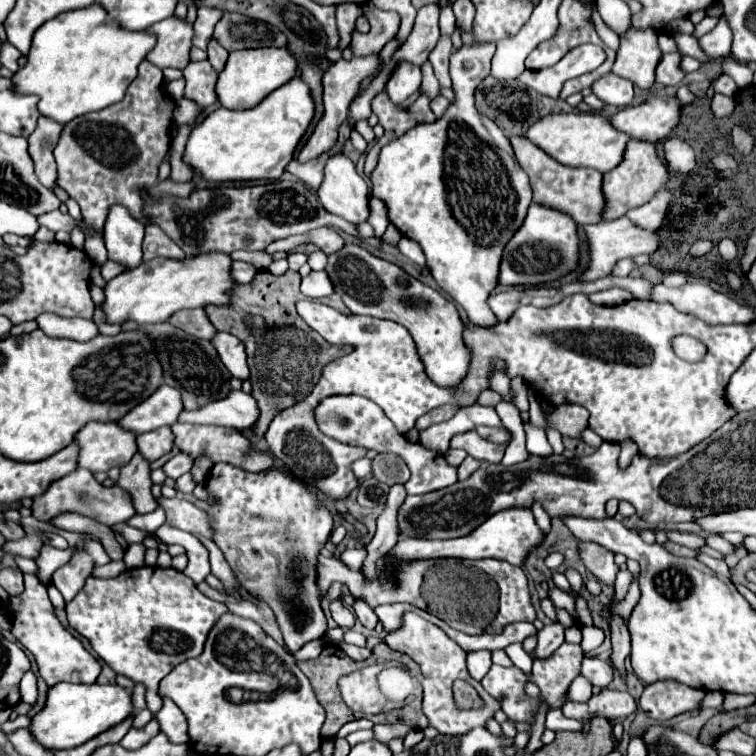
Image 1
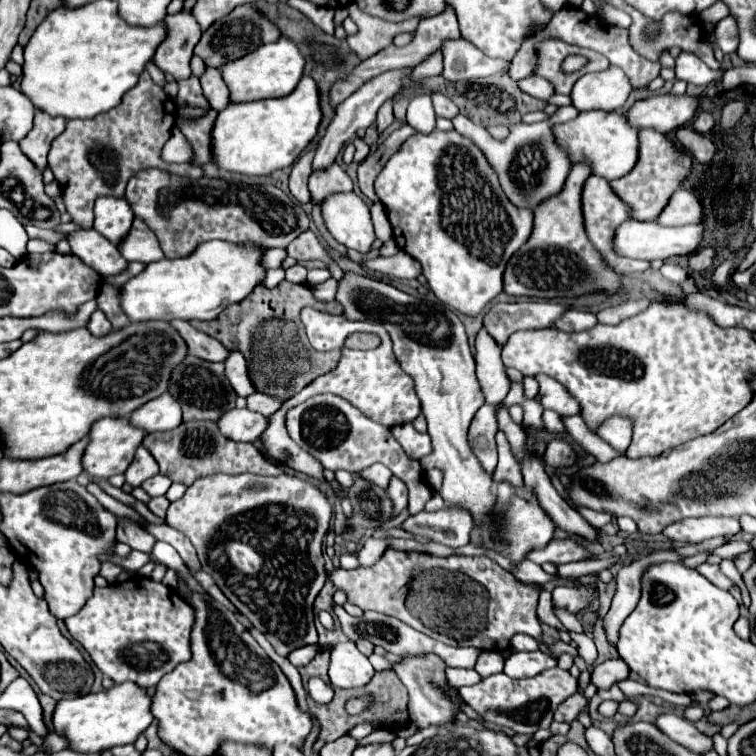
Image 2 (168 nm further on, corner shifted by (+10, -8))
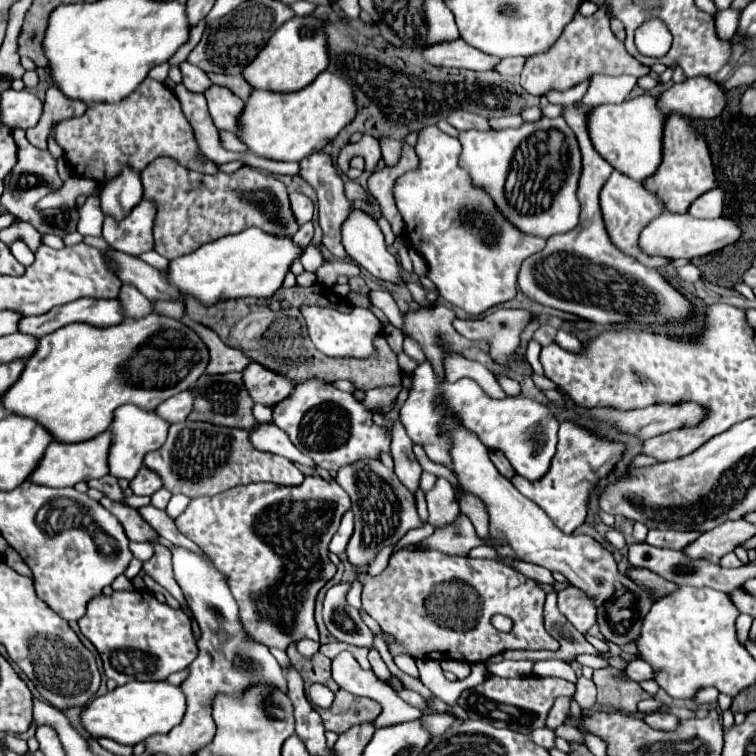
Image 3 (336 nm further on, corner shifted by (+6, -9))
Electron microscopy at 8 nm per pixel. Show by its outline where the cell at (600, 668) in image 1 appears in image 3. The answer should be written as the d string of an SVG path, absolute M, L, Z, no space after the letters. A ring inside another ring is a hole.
M634 660L634 662L628 664L626 674L628 674L634 682L642 682L642 680L654 680L656 670L654 670L648 662L644 662L644 660Z

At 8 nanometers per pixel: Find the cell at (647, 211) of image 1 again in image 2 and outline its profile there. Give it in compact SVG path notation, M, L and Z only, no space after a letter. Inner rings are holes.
M678 189L658 215L656 223L664 227L680 227L688 223L700 223L700 217L702 207L698 203L698 197L690 189Z

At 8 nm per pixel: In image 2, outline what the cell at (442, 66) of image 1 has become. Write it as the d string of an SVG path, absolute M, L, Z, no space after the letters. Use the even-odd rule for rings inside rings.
M440 91L432 93L432 103L434 103L434 111L436 111L438 117L452 119L458 113L458 107L452 103L452 99L446 97L446 95L442 95Z

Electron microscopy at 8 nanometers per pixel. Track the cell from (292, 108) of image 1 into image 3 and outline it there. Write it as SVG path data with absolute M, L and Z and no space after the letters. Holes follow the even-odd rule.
M322 72L310 86L298 92L270 92L254 90L242 112L240 140L248 144L248 150L282 162L300 162L302 158L320 152L346 124L356 116L356 100L348 82Z

